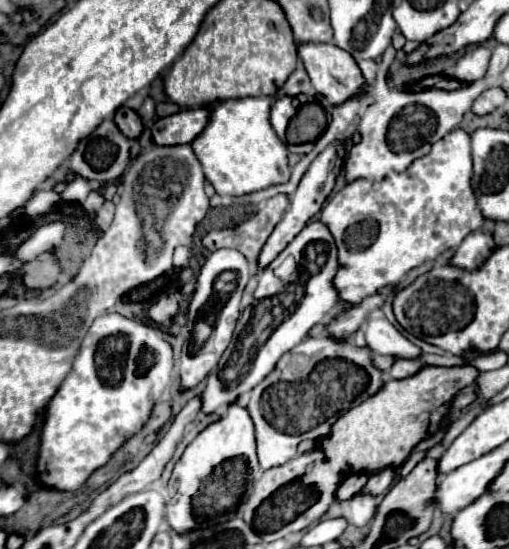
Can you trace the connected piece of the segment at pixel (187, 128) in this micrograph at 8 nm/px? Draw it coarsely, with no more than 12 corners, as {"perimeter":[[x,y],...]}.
{"perimeter":[[205,107],[183,109],[151,129],[155,145],[191,143],[207,125]]}

